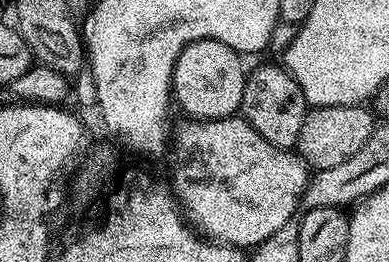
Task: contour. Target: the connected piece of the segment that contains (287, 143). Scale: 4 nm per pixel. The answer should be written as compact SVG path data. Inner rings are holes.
M264 64L247 73L244 89L242 90L242 102L240 112L243 119L248 121L266 142L270 142L276 148L292 150L297 147L299 135L305 116L310 111L310 105L305 100L302 90L296 79L283 67L275 68L272 64Z

